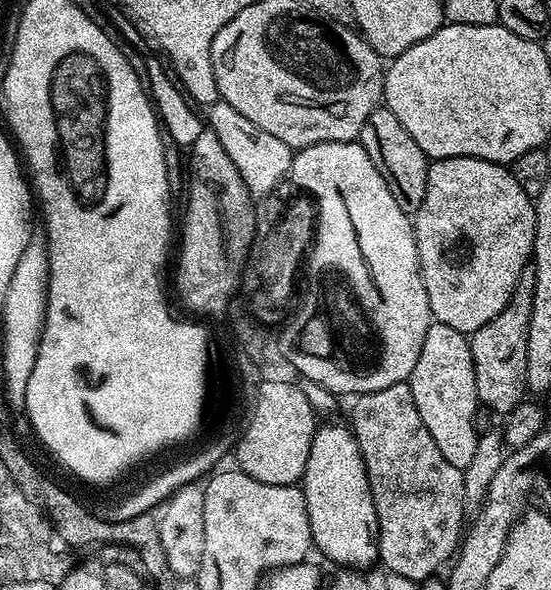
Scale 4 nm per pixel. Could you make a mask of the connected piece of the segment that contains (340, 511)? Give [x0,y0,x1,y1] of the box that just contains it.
[302,425,377,568]

